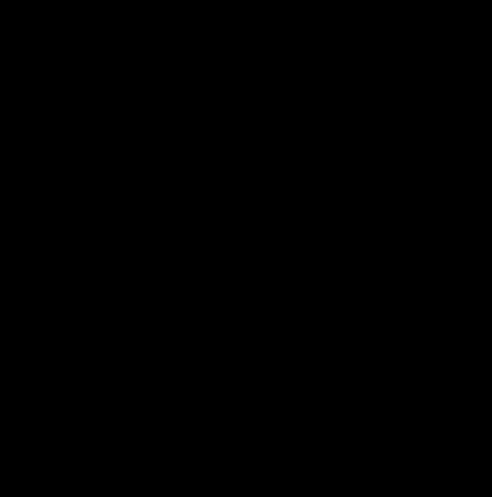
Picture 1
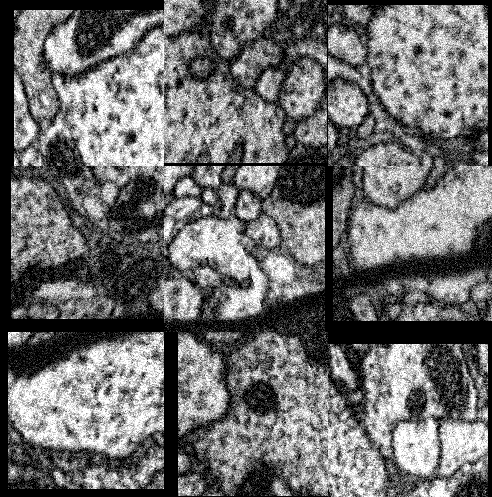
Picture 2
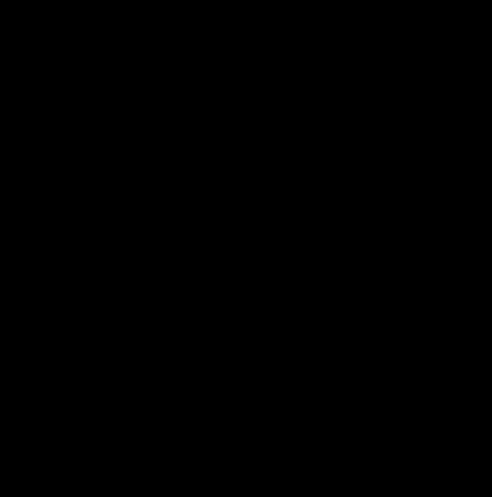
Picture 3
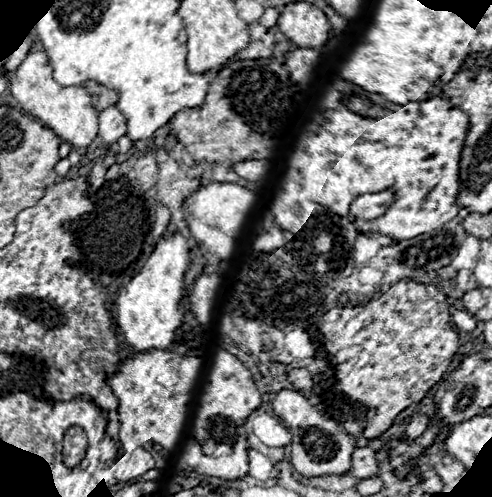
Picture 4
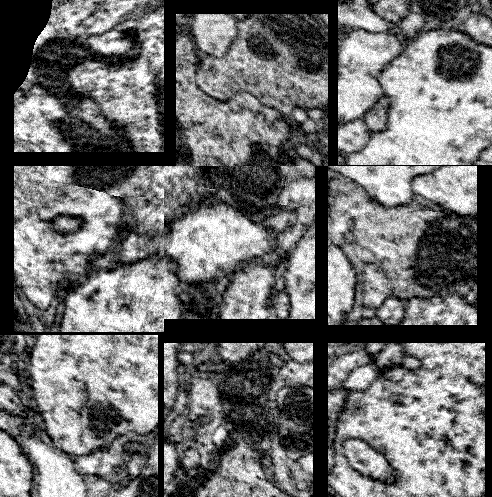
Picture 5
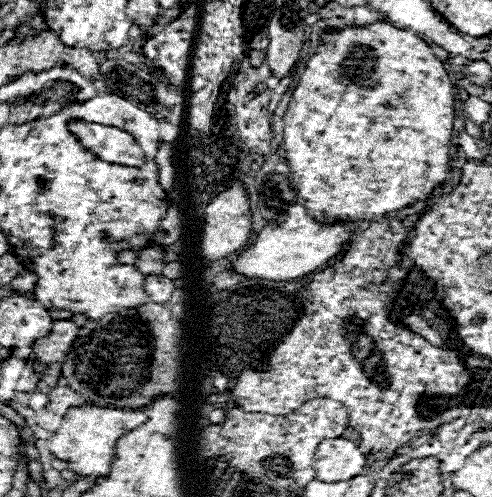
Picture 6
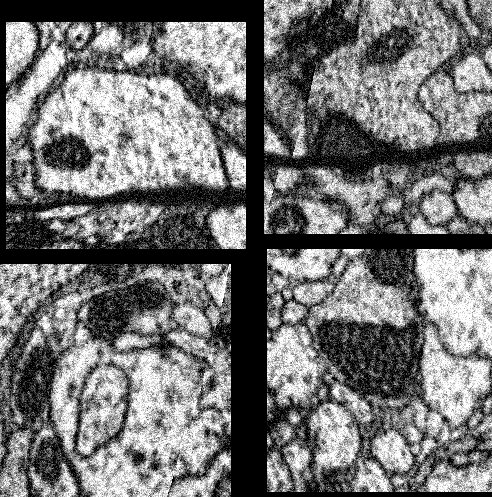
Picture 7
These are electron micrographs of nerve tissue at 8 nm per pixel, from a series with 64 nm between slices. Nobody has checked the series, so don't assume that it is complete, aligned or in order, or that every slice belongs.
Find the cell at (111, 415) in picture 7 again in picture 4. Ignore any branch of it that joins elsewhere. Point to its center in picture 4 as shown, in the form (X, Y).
(368, 205)

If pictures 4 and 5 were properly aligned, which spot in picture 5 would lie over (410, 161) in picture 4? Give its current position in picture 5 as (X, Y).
(415, 465)

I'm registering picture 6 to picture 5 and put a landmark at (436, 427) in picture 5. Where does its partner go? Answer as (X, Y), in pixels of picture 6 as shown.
(65, 195)

